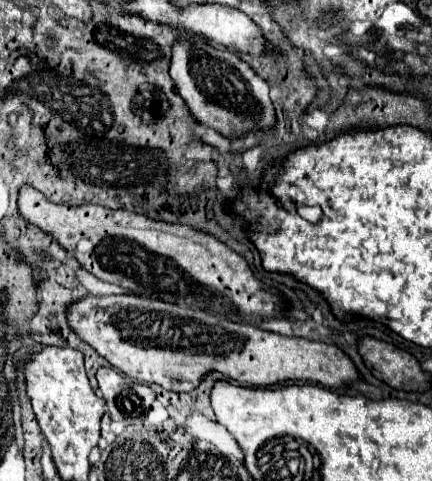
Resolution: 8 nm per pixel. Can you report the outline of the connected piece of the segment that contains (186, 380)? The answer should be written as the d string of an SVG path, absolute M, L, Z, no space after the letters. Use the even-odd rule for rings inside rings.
M86 296L82 298L80 302L72 304L70 310L68 310L68 322L70 326L74 328L74 332L86 342L90 344L102 358L106 358L116 370L120 370L122 374L126 374L128 378L134 378L138 382L154 382L166 390L172 390L172 392L192 392L198 388L198 384L204 380L206 374L210 372L220 372L224 378L228 380L236 380L240 384L248 384L248 386L272 386L272 384L280 384L280 382L314 382L314 384L320 384L320 386L326 386L326 388L340 388L340 386L346 386L348 382L354 382L358 380L358 372L352 364L352 360L336 346L328 346L324 342L312 342L312 340L304 340L304 338L294 338L294 336L282 336L282 334L274 334L274 332L266 332L262 328L256 328L252 324L236 324L232 320L226 320L226 318L220 318L216 314L210 314L210 312L204 312L200 308L190 308L186 304L172 304L172 302L162 302L162 300L150 300L150 298L144 298L144 296Z

